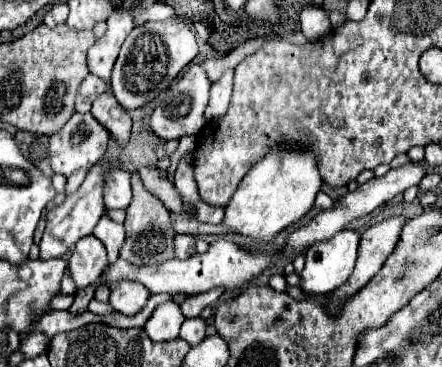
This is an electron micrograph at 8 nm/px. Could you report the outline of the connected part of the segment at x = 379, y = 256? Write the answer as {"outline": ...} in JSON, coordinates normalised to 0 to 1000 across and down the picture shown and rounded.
{"outline":[[[905,583],[905,589],[887,589],[878,599],[864,599],[846,616],[837,616],[833,627],[824,627],[814,676],[810,676],[805,730],[801,730],[792,763],[783,774],[774,774],[774,785],[742,801],[742,812],[738,812],[738,828],[747,834],[751,850],[760,850],[769,839],[769,828],[783,807],[796,807],[801,796],[824,785],[833,774],[833,763],[860,736],[860,725],[869,725],[873,703],[900,665],[900,643],[910,643],[910,621],[914,621],[919,599],[923,594]]]}

